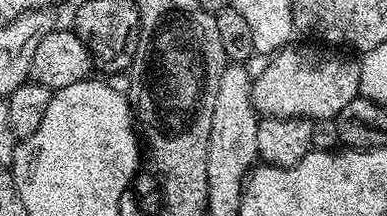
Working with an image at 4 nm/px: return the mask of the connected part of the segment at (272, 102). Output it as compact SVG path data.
M316 42L289 43L271 57L272 60L252 82L252 104L261 117L302 116L306 120L332 119L360 91L360 60L351 60L343 51Z

